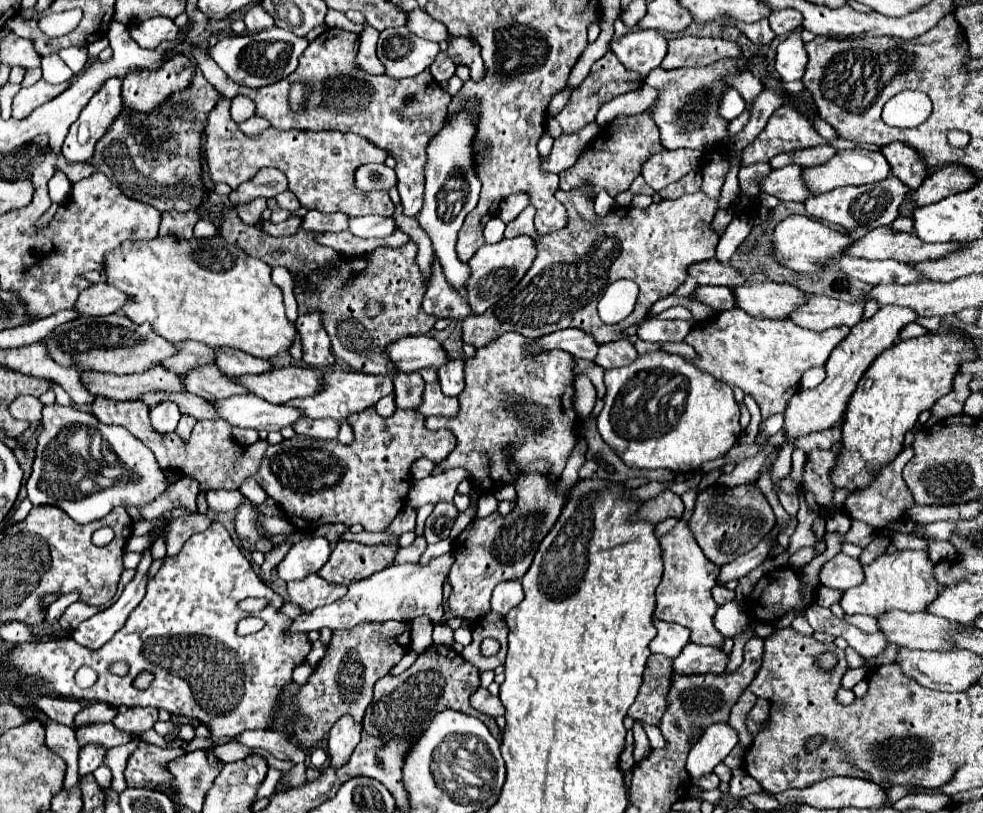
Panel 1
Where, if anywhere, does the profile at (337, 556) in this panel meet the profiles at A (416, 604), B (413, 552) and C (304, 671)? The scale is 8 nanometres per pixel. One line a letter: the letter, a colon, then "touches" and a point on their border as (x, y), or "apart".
A: touches (370, 575)
B: touches (394, 555)
C: apart

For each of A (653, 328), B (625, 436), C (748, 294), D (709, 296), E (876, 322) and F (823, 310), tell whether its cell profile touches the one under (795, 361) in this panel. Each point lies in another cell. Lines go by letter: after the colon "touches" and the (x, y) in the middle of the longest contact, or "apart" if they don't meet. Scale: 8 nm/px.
A: touches (688, 332)
B: touches (711, 375)
C: touches (759, 318)
D: touches (726, 310)
E: touches (837, 346)
F: touches (816, 330)

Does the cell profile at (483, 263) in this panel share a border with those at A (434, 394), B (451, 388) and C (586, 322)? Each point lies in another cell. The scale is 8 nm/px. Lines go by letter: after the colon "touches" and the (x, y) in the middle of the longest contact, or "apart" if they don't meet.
A: apart
B: apart
C: touches (525, 272)

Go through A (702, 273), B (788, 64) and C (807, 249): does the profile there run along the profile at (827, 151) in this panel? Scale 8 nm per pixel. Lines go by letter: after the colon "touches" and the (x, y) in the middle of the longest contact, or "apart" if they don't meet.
A: apart
B: apart
C: apart

